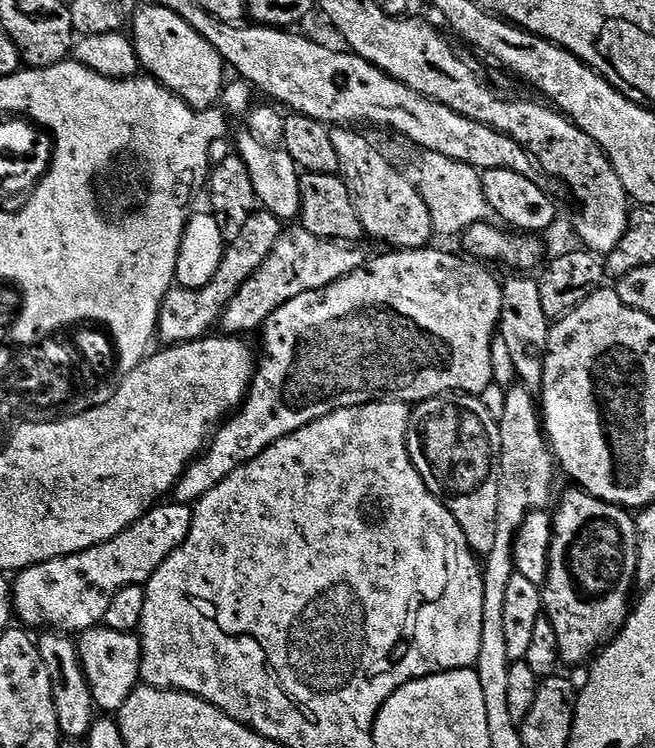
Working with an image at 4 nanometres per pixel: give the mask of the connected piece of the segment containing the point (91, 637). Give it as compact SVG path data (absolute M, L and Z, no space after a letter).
M97 626L79 633L78 647L80 663L92 688L92 701L101 713L119 713L120 707L131 698L132 691L141 683L139 635Z

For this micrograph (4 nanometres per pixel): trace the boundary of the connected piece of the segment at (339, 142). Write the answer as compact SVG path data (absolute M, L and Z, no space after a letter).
M337 127L332 132L334 148L340 159L339 175L352 192L352 201L360 214L360 221L369 237L377 236L396 250L426 248L433 243L434 225L432 215L420 189L408 180L367 140L347 127Z

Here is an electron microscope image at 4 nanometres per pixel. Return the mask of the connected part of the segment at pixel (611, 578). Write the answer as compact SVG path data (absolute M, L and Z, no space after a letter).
M583 490L568 492L560 500L560 509L556 512L556 520L551 521L552 527L552 545L549 550L549 566L547 583L543 585L542 595L544 597L543 611L546 618L554 626L554 634L558 638L558 652L561 657L564 656L572 664L580 664L583 660L591 661L619 633L620 629L628 622L630 615L630 604L628 608L628 591L637 583L637 574L639 564L639 530L637 528L637 517L628 513L627 507L611 504L610 501L600 500Z

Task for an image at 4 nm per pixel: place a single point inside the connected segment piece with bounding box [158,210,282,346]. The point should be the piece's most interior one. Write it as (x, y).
(187, 314)

